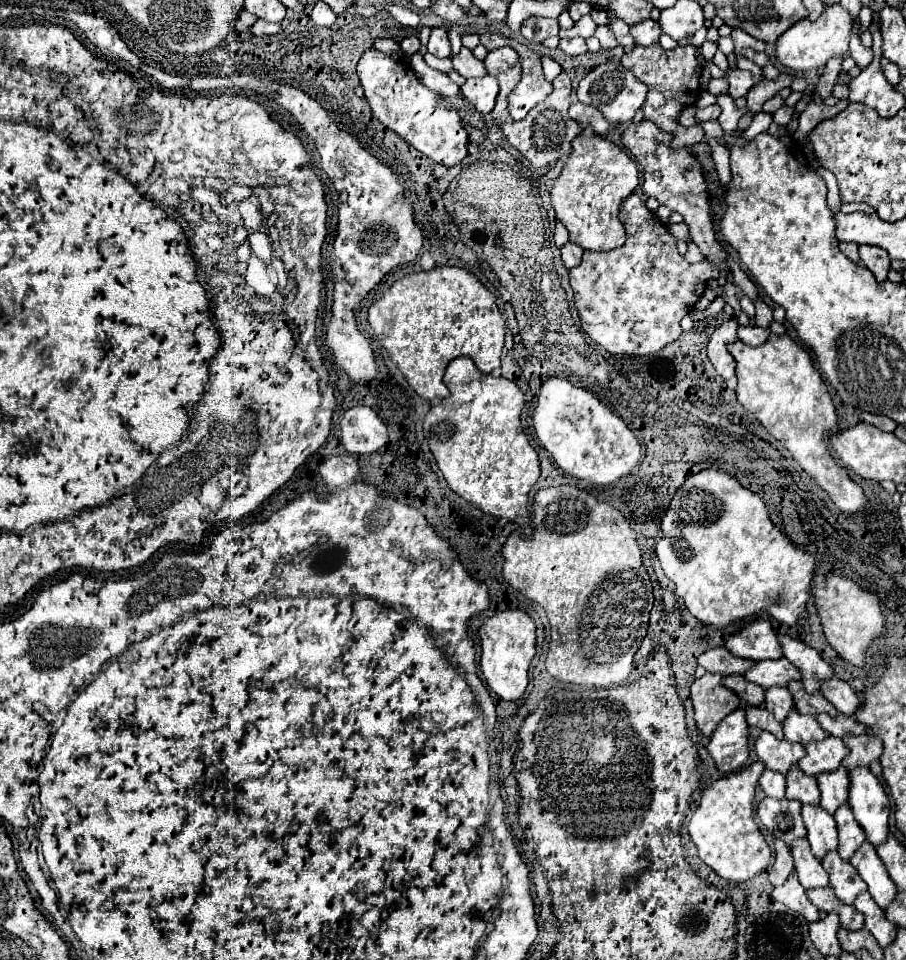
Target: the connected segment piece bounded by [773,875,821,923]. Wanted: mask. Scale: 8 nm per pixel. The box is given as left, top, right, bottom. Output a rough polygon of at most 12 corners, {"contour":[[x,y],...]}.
{"contour":[[797,875],[773,889],[773,899],[801,913],[809,923],[821,913],[807,899]]}

